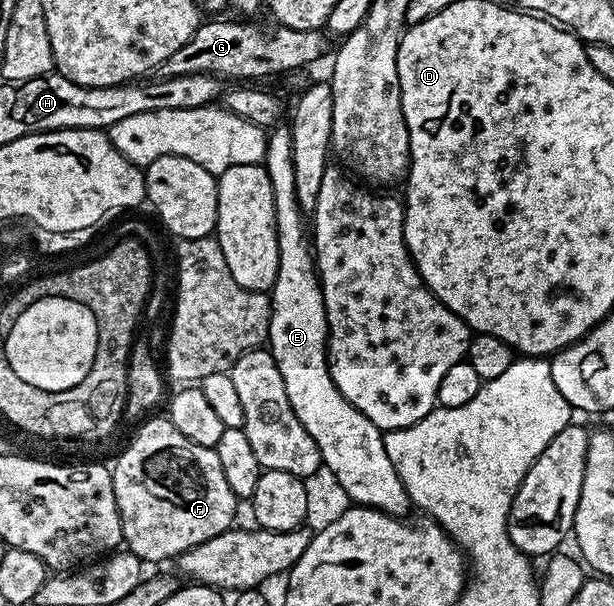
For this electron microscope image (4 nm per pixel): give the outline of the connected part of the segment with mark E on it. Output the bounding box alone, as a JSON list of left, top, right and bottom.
[265,128,412,518]

